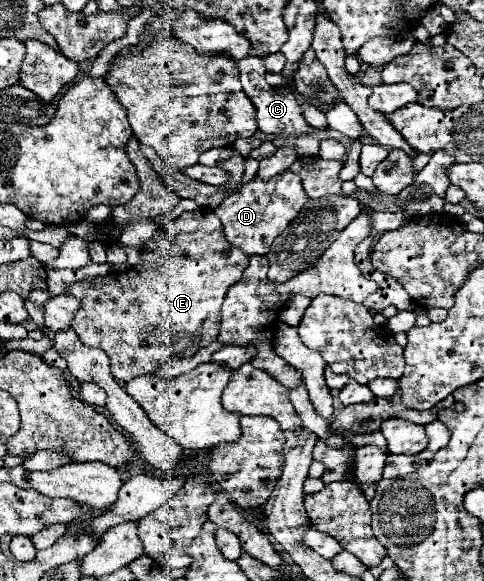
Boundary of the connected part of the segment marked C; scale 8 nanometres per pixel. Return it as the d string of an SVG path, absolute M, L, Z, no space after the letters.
M246 57L238 61L240 67L240 81L242 81L242 89L244 93L250 97L250 101L256 107L256 121L258 121L258 129L262 133L274 133L274 135L312 135L316 129L312 129L304 117L302 111L298 107L298 95L296 91L290 89L274 89L264 81L264 69L260 67L260 57Z

